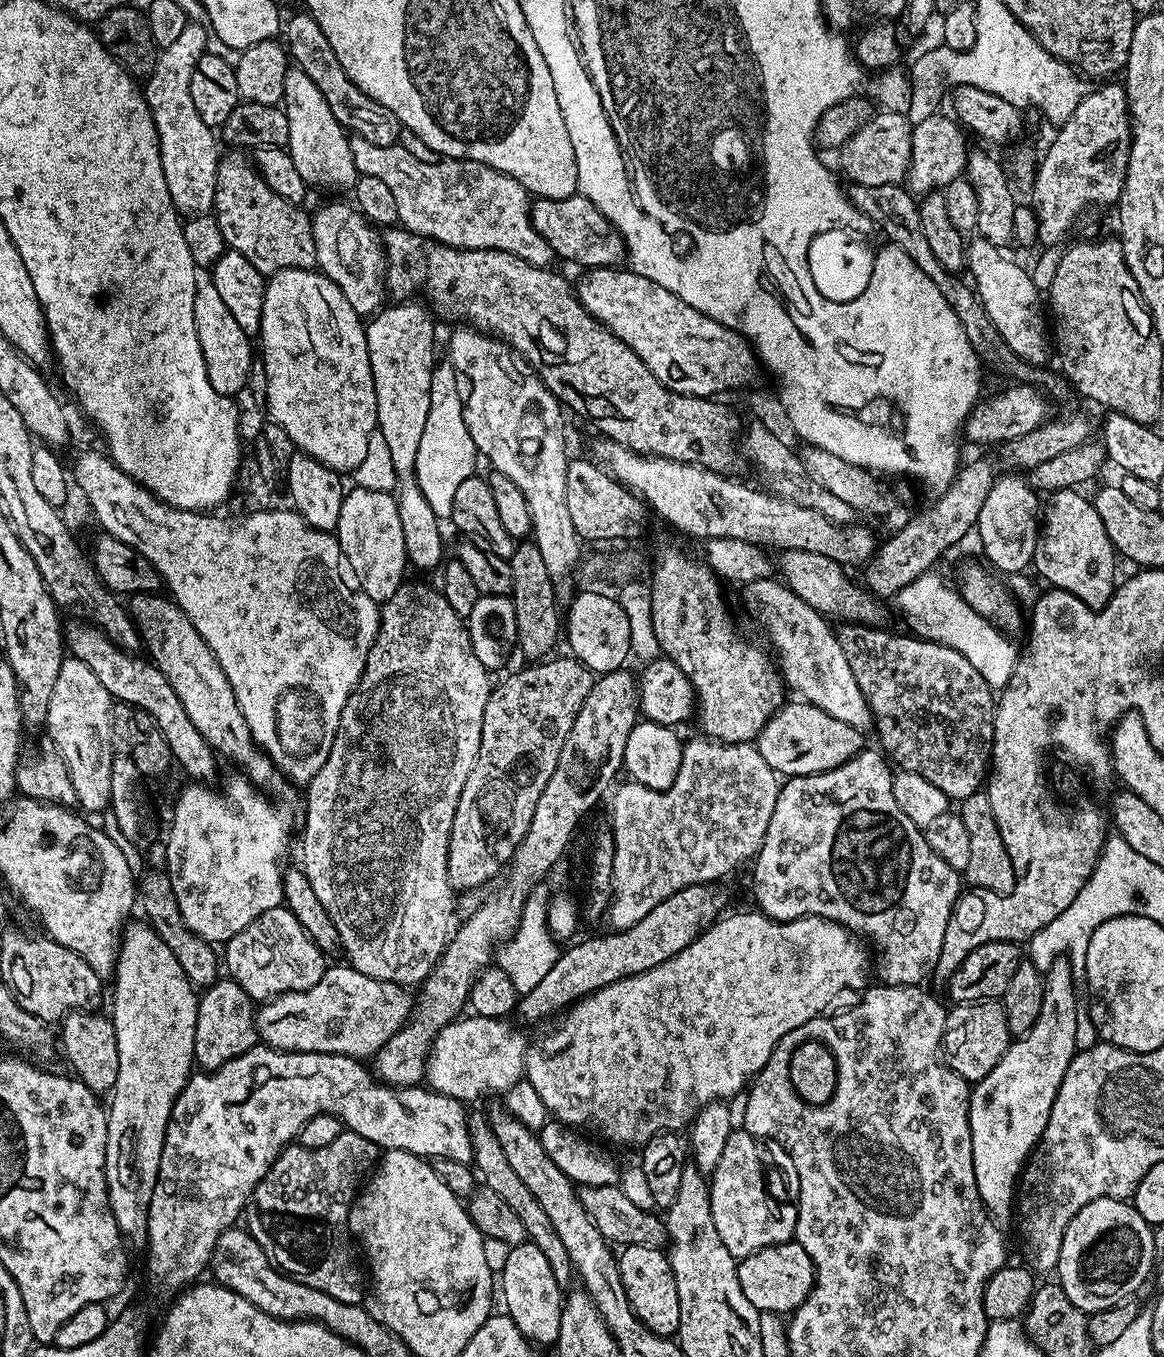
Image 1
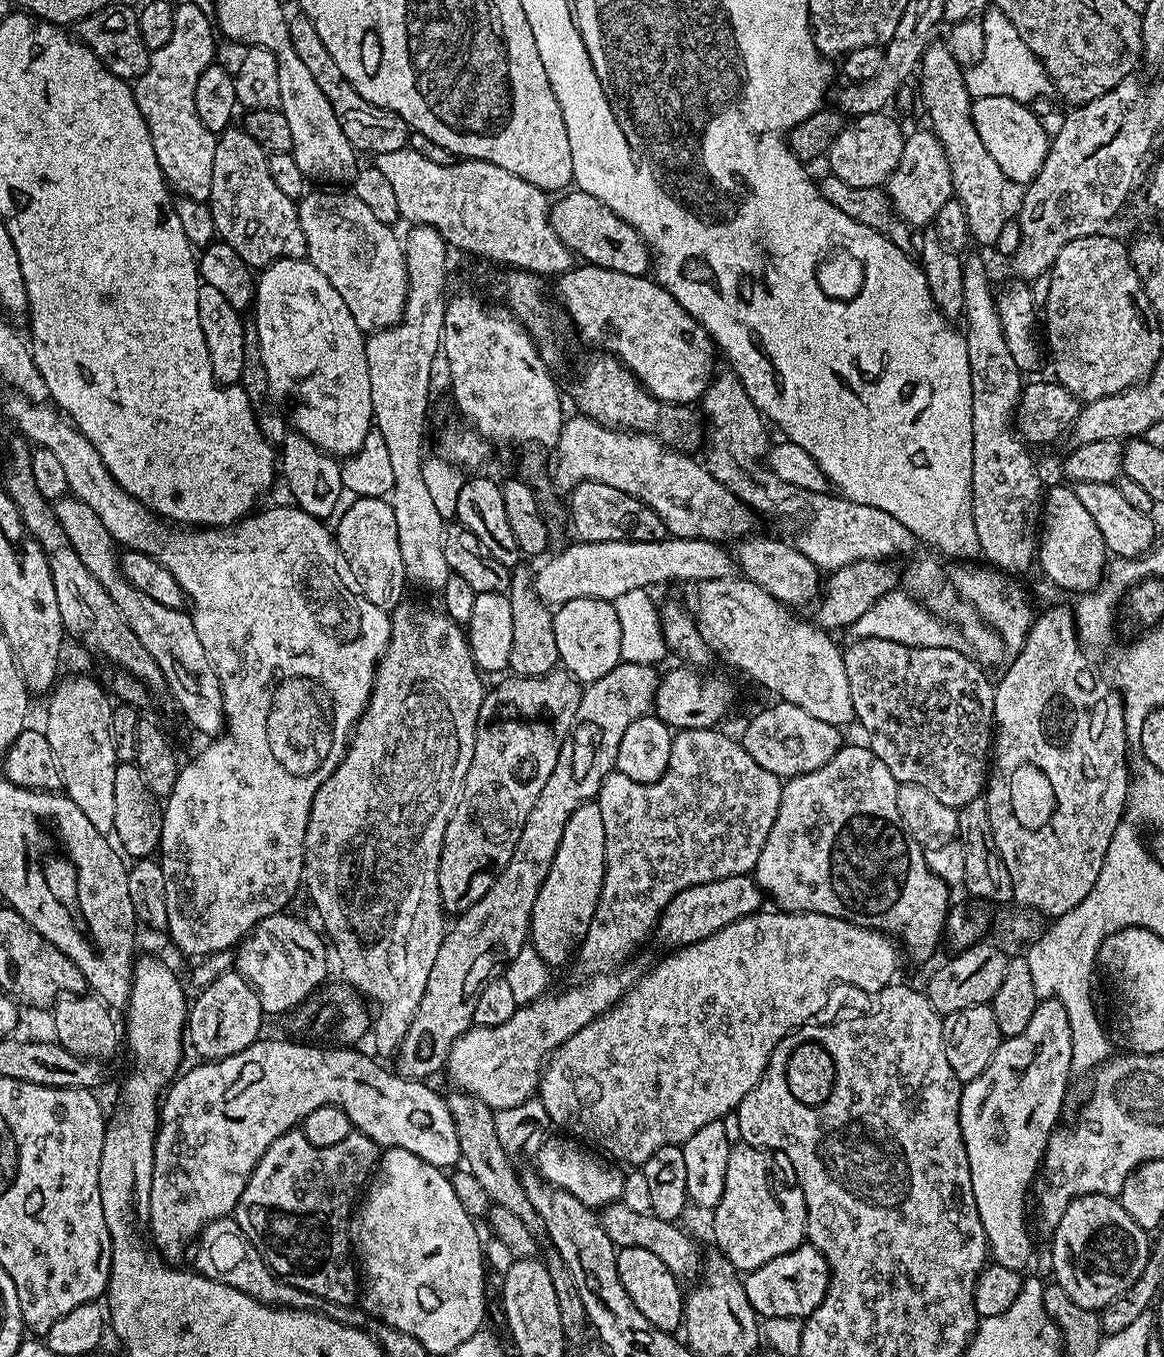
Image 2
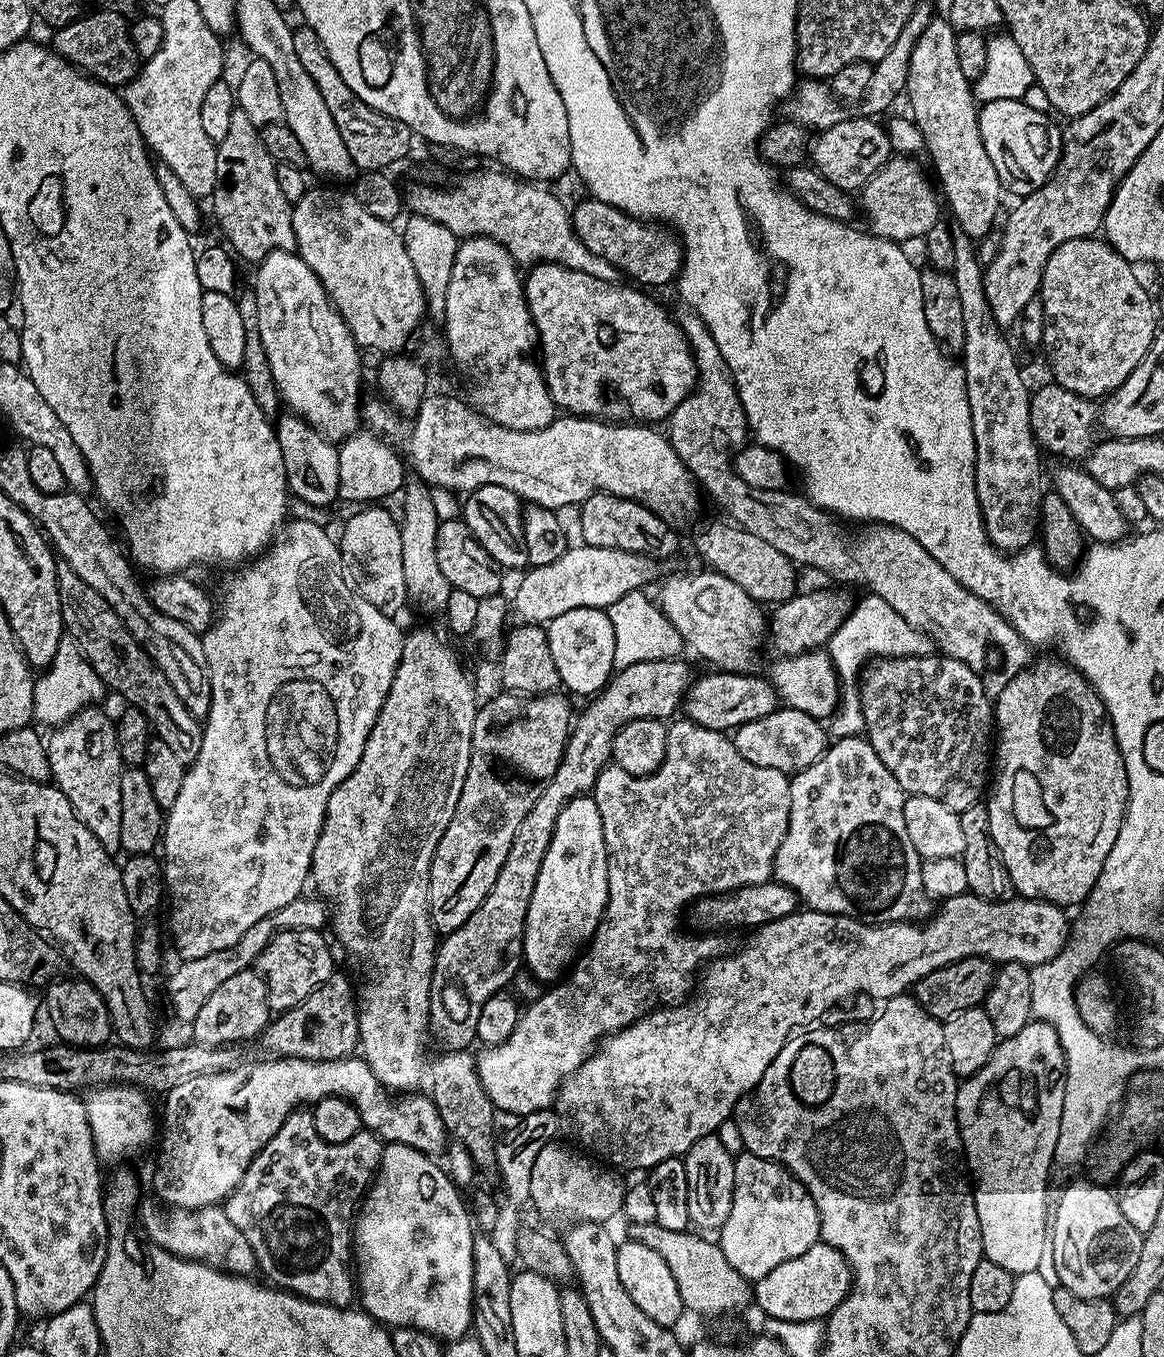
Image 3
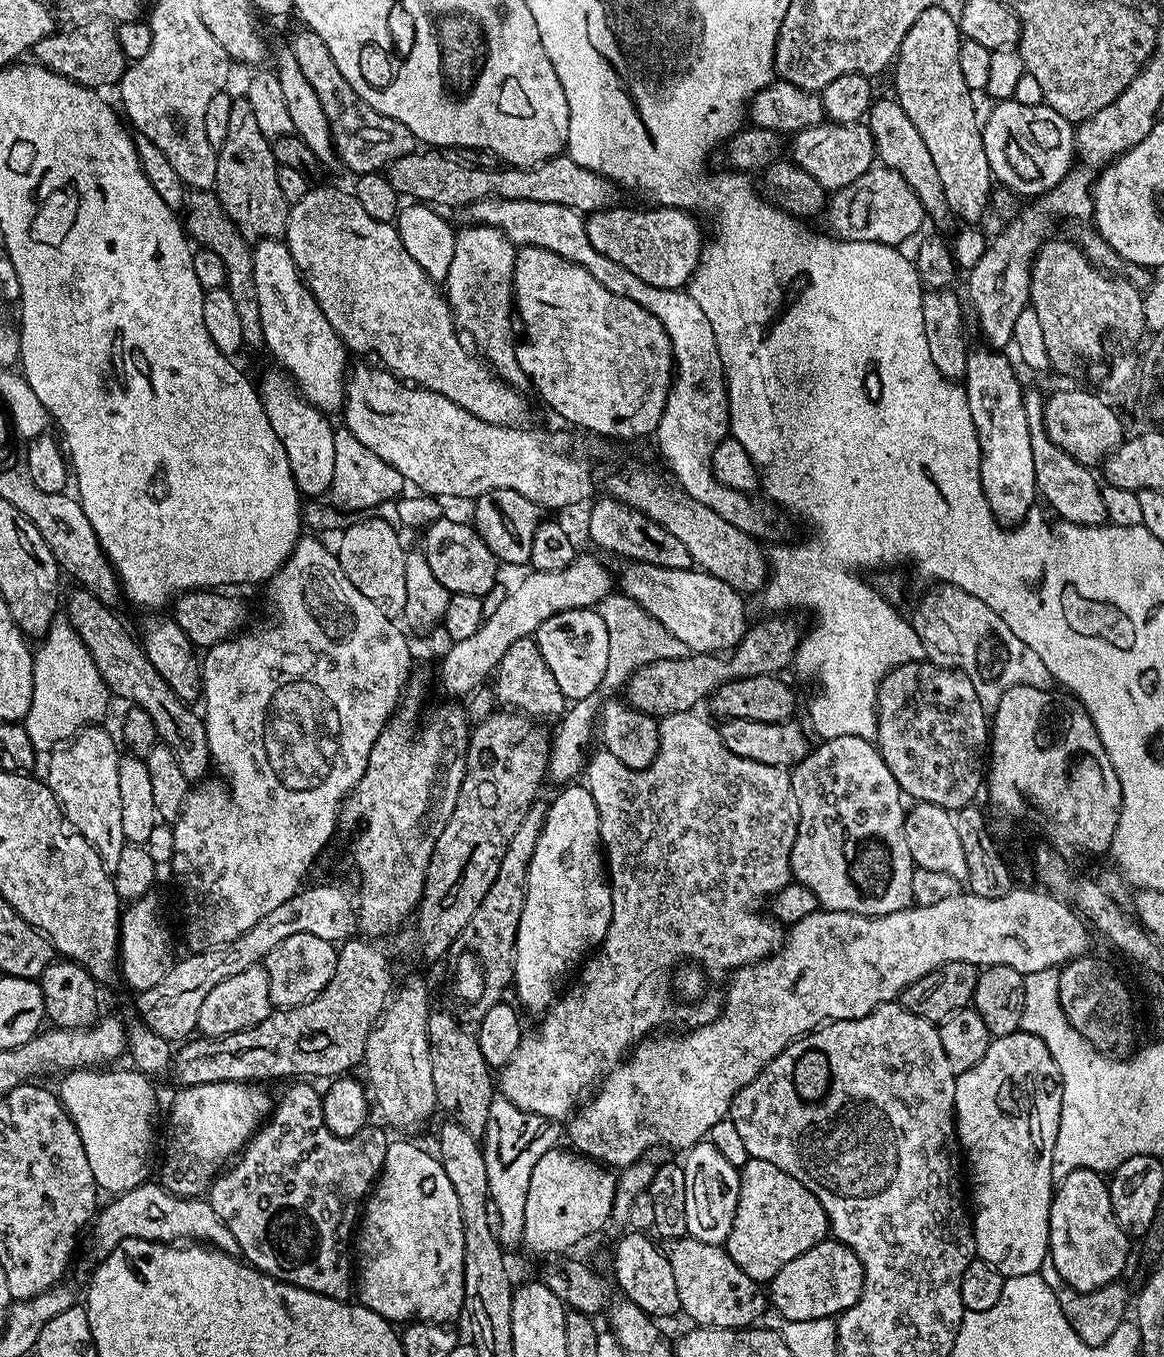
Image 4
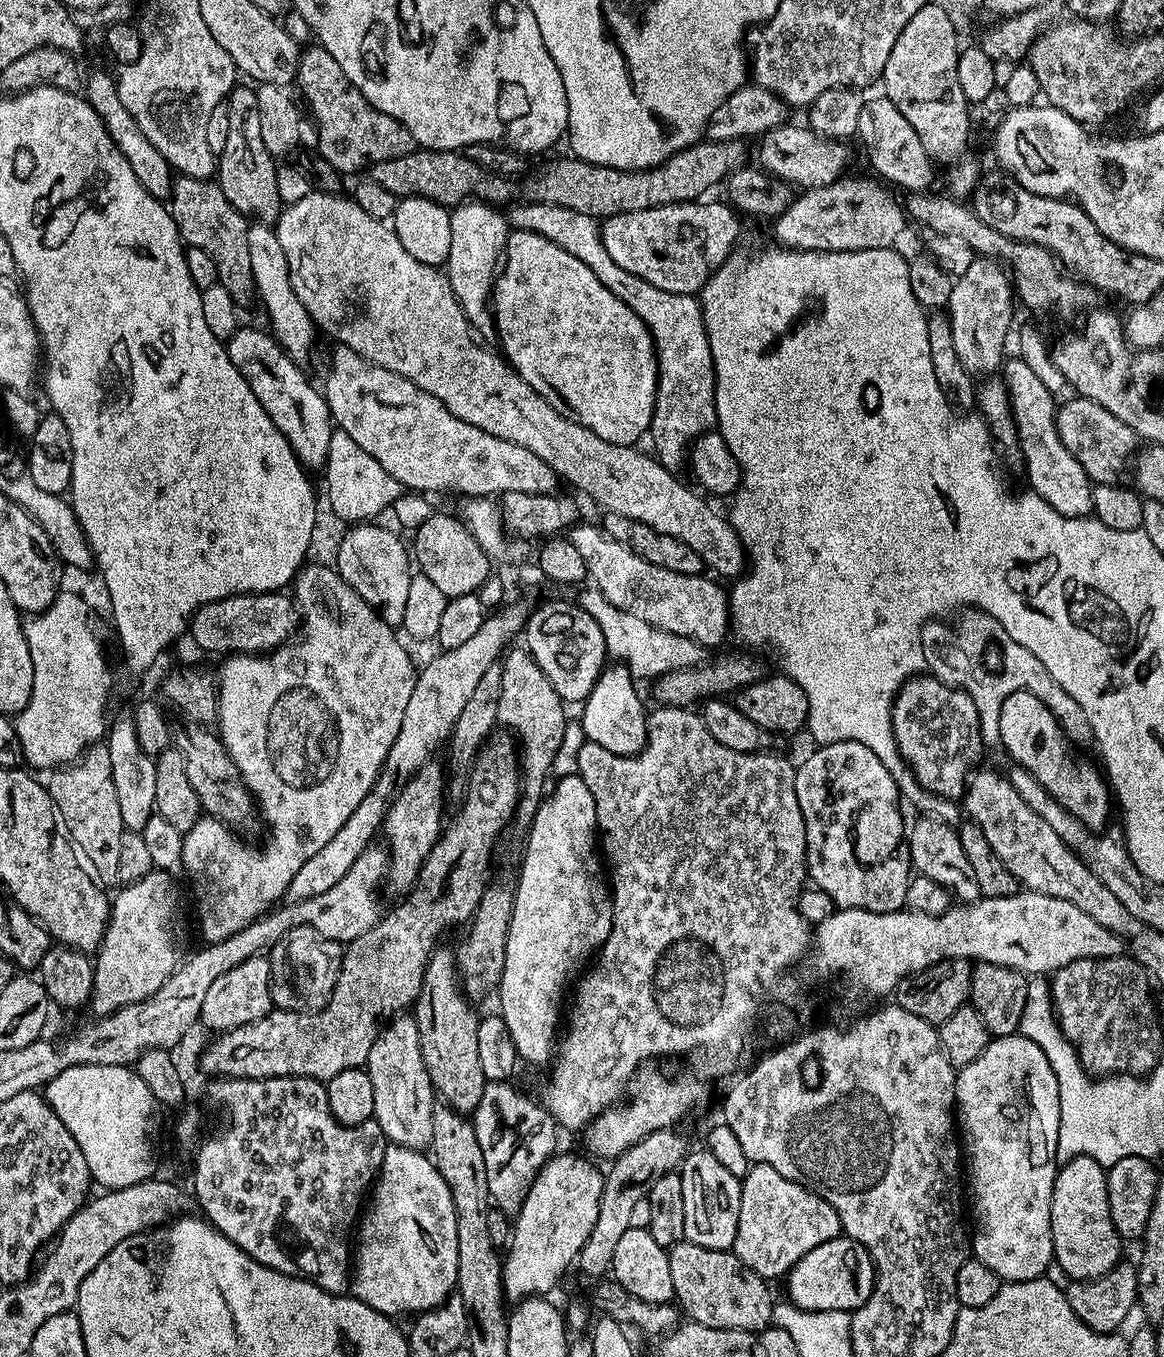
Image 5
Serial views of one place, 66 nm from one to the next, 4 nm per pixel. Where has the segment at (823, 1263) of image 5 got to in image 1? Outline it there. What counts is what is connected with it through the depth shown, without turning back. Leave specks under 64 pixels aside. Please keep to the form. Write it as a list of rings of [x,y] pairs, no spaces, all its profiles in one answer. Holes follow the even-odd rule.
[[[795,1240],[774,1247],[764,1247],[737,1263],[738,1278],[743,1293],[760,1312],[770,1311],[779,1316],[794,1312],[812,1292],[815,1268],[812,1259]]]

